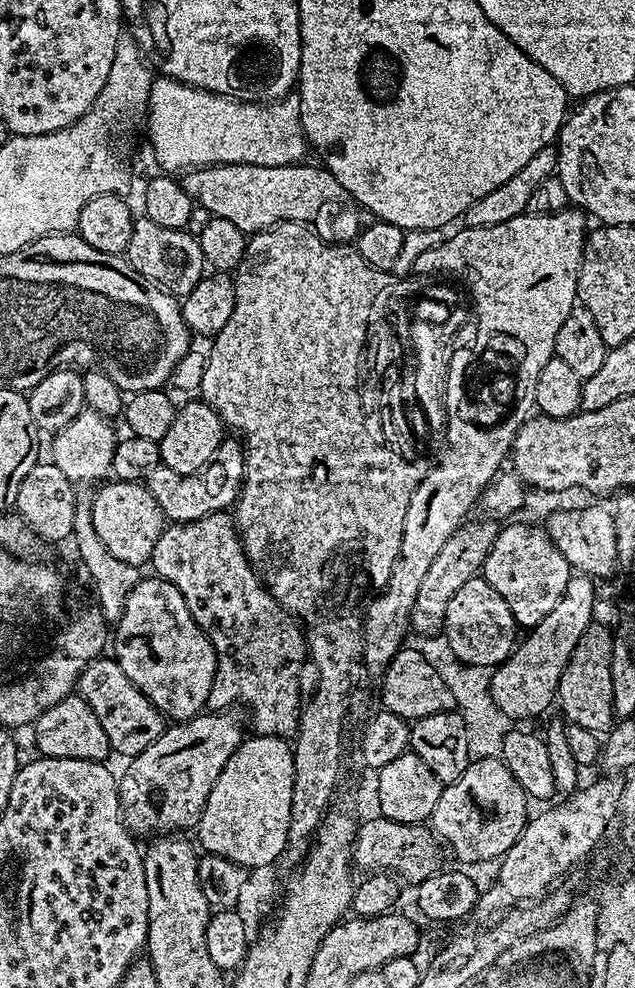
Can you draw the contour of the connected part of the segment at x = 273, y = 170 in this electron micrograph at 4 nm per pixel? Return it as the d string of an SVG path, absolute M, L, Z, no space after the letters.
M308 163L286 166L215 164L183 173L182 183L195 207L205 208L211 216L226 218L226 222L234 222L234 226L246 234L262 232L275 224L302 224L327 244L351 245L362 227L360 205L327 168L319 163Z

